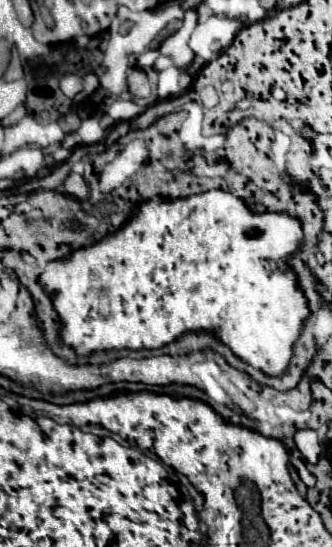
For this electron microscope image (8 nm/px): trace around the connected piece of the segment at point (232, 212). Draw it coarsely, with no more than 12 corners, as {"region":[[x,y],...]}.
{"region":[[223,189],[137,205],[39,285],[79,357],[209,333],[271,377],[301,219]]}

